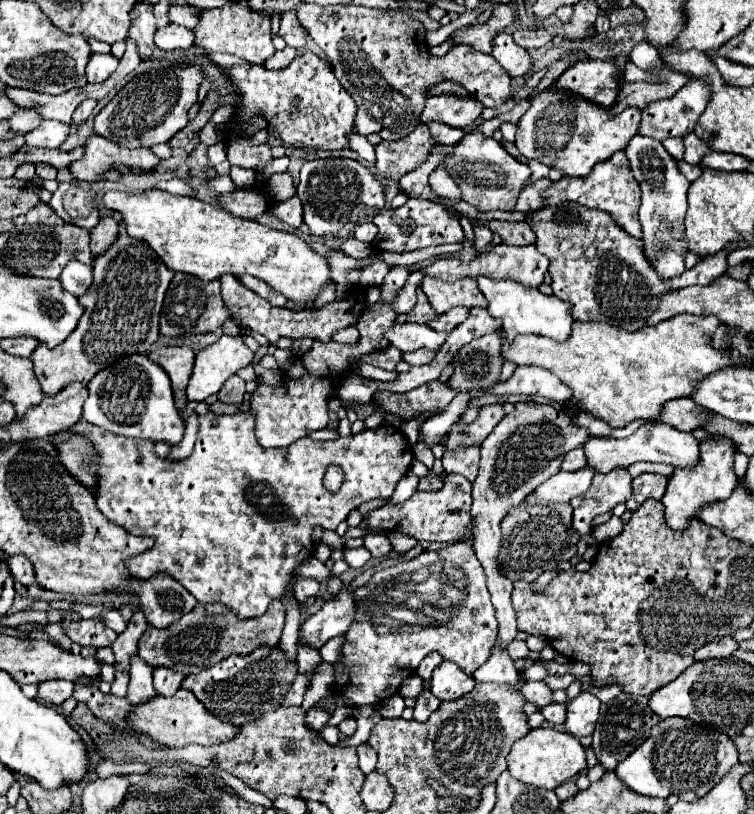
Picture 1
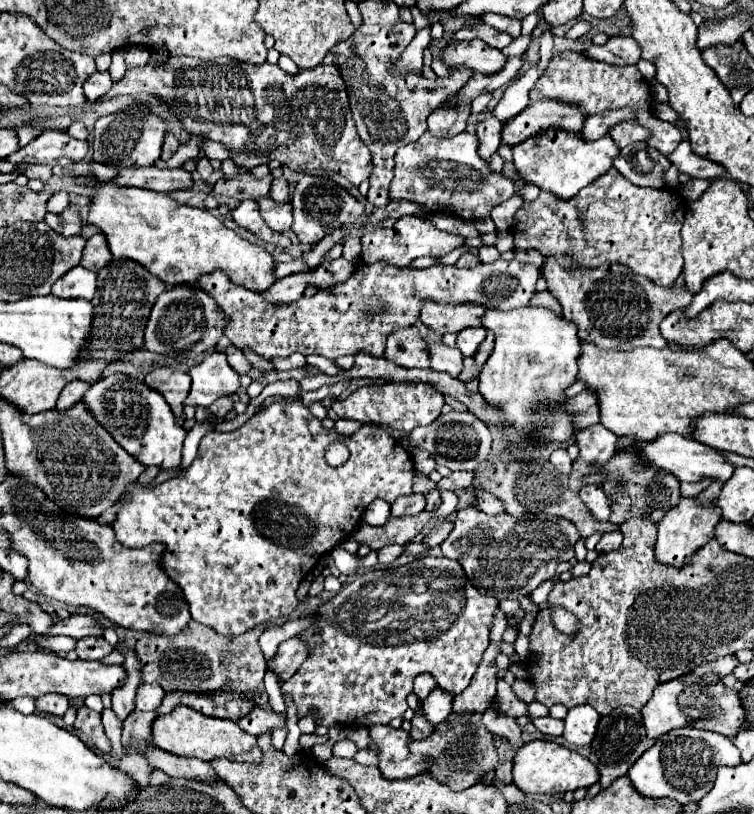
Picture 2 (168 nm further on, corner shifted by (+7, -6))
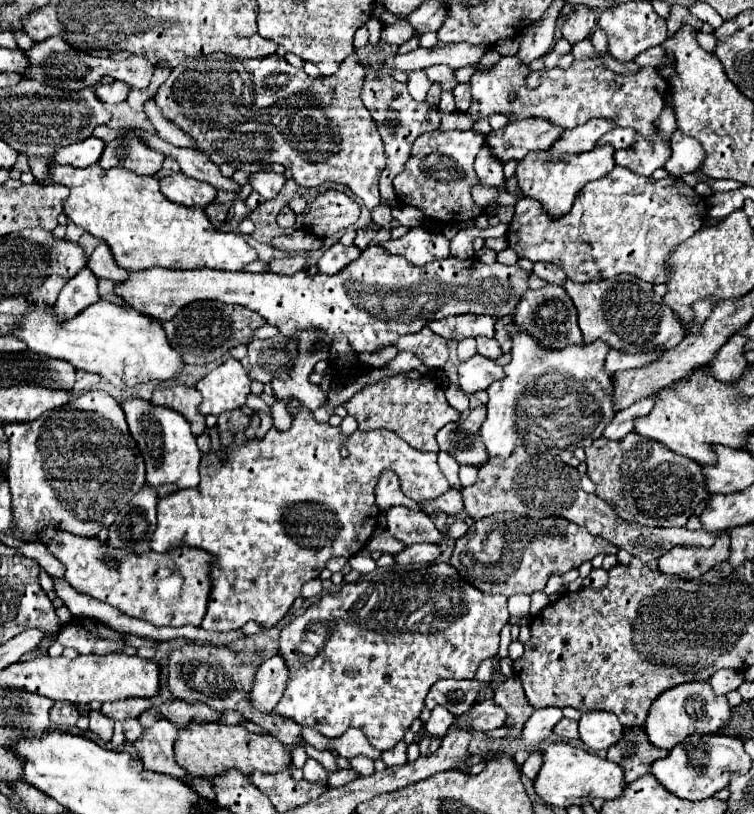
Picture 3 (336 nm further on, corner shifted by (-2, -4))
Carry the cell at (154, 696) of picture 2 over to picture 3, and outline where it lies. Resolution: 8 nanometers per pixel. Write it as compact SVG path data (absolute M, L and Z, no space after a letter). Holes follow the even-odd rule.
M115 700L101 704L101 714L123 722L127 718L137 718L147 708L151 708L151 700Z

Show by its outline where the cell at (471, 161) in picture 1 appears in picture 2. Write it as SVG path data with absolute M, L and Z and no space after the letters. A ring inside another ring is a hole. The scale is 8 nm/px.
M462 132L454 138L434 138L422 134L414 144L408 144L396 152L394 178L390 182L390 198L414 200L428 206L432 212L448 206L448 212L464 220L484 220L500 202L508 200L514 192L514 180L502 172L490 170L490 164L478 154L476 134Z

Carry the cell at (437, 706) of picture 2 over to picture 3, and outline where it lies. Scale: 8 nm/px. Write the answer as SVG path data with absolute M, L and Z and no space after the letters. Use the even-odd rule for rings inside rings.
M437 708L437 710L431 712L431 718L427 720L425 730L427 730L429 736L441 738L447 732L447 728L453 724L451 720L453 720L453 714L451 712L445 712L445 708Z

